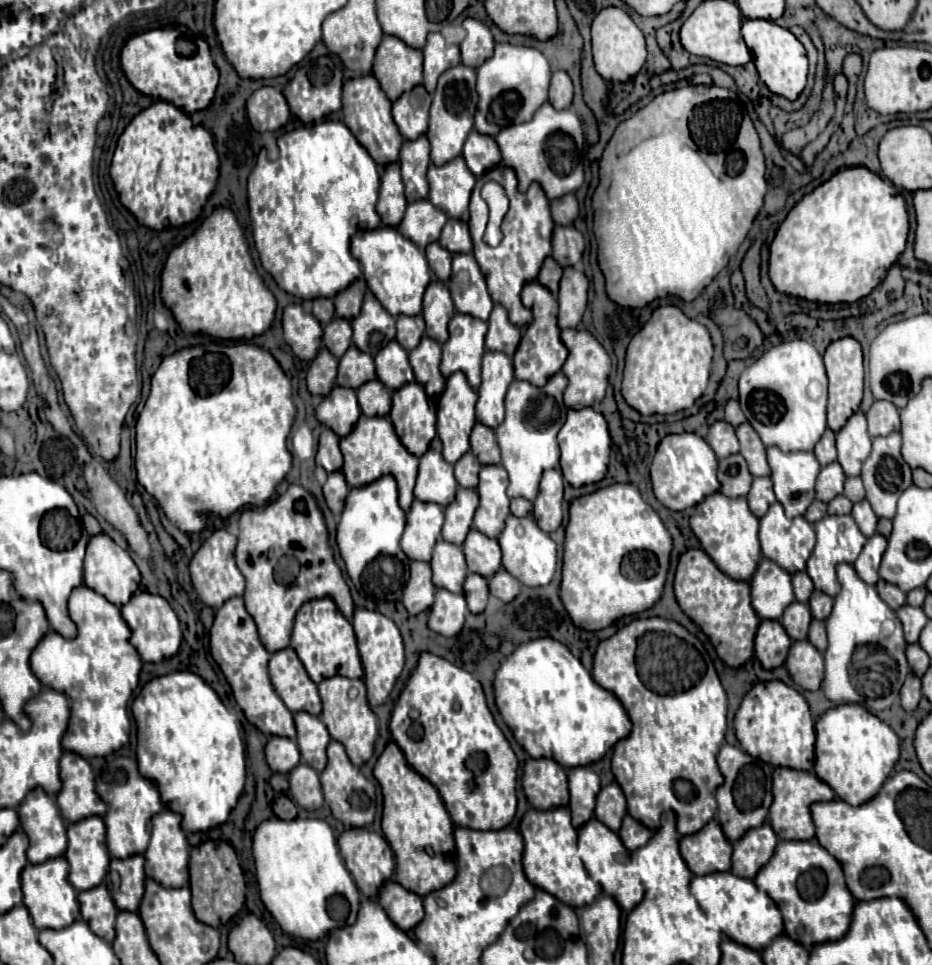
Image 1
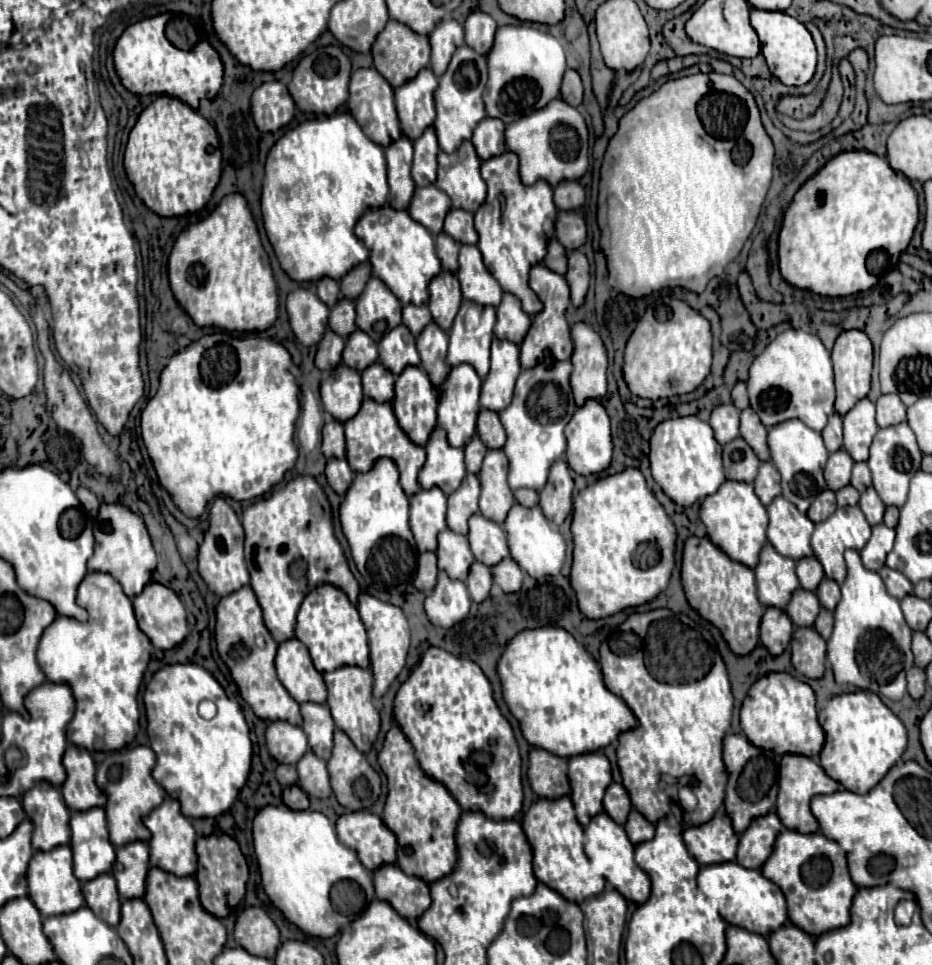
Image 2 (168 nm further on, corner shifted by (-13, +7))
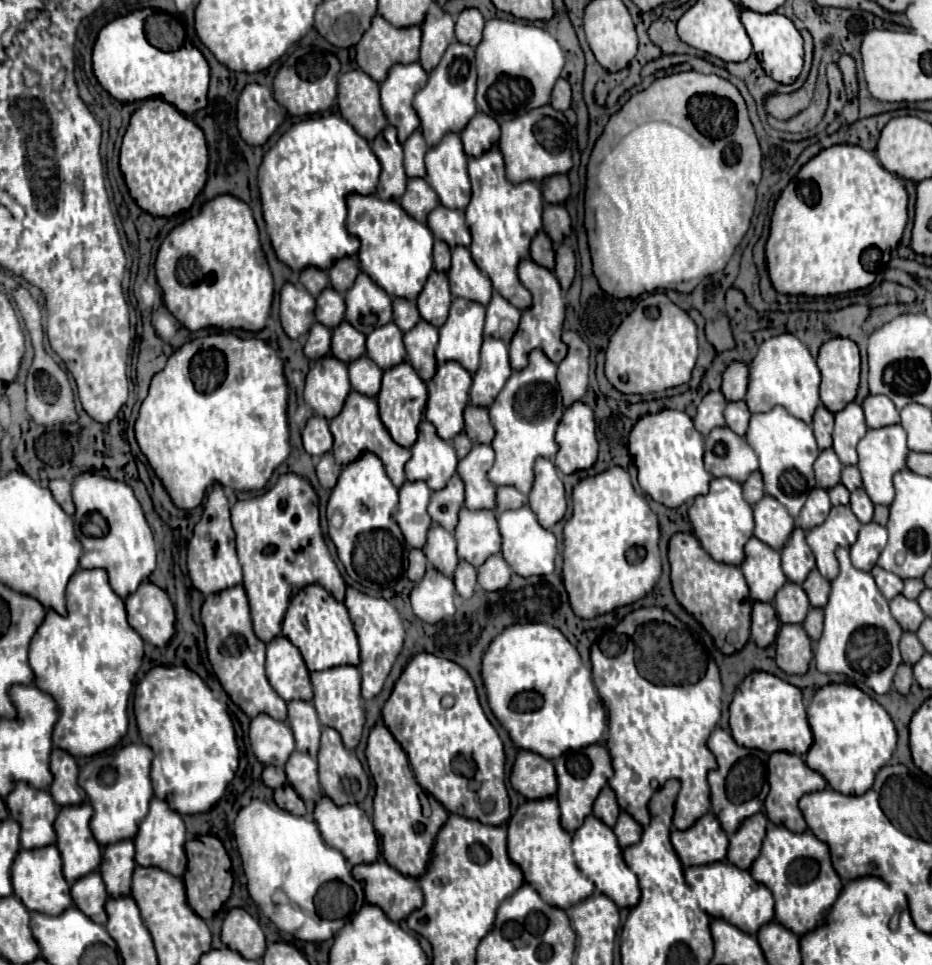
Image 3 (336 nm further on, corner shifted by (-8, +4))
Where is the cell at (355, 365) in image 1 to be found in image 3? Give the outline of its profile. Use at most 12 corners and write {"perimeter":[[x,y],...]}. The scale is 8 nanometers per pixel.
{"perimeter":[[342,322],[332,356],[350,364],[366,354],[366,336]]}

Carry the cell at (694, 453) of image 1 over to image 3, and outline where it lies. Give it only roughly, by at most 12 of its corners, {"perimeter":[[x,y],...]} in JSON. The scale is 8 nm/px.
{"perimeter":[[686,412],[640,418],[640,488],[678,508],[708,492],[704,436]]}

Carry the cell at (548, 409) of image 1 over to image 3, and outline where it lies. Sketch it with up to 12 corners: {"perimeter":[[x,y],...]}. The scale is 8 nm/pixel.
{"perimeter":[[532,350],[488,408],[488,478],[528,494],[556,456],[558,366]]}

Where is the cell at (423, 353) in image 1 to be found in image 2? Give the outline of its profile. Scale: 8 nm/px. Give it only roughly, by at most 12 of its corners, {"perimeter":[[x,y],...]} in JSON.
{"perimeter":[[429,323],[417,337],[421,369],[439,387],[449,373],[447,333]]}

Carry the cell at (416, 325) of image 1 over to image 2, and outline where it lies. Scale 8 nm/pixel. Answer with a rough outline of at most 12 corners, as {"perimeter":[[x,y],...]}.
{"perimeter":[[405,305],[403,325],[419,335],[431,323],[427,305]]}

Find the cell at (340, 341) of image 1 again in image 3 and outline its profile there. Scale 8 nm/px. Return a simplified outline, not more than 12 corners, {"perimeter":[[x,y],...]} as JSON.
{"perimeter":[[334,288],[316,298],[316,320],[334,330],[344,322],[346,302]]}

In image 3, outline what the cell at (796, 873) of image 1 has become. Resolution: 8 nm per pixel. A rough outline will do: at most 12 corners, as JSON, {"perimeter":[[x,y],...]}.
{"perimeter":[[770,826],[750,874],[804,936],[842,892],[812,832]]}

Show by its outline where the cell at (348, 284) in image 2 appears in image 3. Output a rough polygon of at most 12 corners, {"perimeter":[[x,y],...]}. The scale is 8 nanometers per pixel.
{"perimeter":[[356,256],[330,268],[330,286],[344,294],[360,272]]}

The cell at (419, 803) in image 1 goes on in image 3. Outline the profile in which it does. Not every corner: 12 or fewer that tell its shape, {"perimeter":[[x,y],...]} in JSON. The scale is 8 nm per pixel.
{"perimeter":[[384,724],[366,758],[382,856],[404,876],[430,866],[448,818]]}

